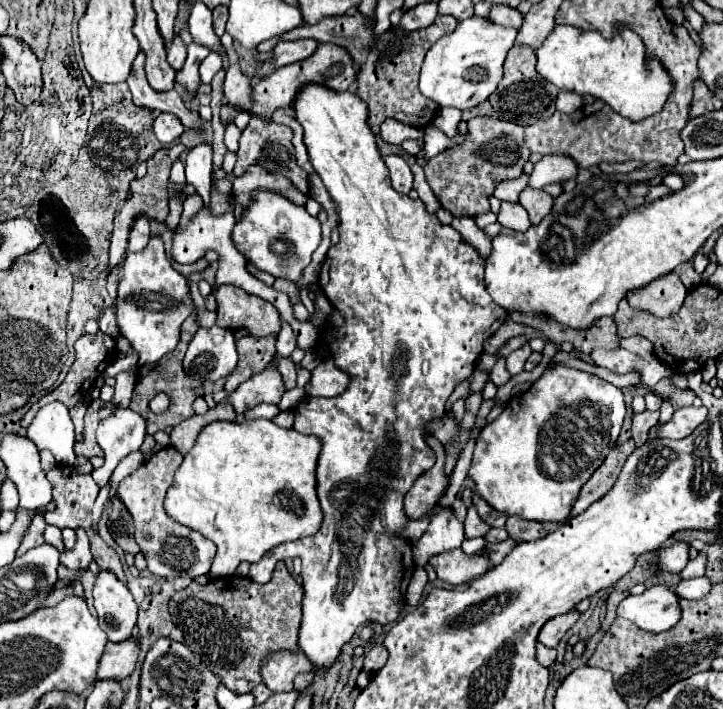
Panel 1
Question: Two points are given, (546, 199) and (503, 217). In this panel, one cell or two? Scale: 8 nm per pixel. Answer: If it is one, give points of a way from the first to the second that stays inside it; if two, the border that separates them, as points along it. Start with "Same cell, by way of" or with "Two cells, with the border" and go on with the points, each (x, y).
Two cells, with the border (519, 201), (521, 207), (524, 207), (525, 211), (528, 211), (531, 225)

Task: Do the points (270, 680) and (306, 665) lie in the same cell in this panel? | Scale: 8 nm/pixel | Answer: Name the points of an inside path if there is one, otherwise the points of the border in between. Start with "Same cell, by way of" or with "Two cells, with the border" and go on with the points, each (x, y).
Same cell, by way of (289, 675)

